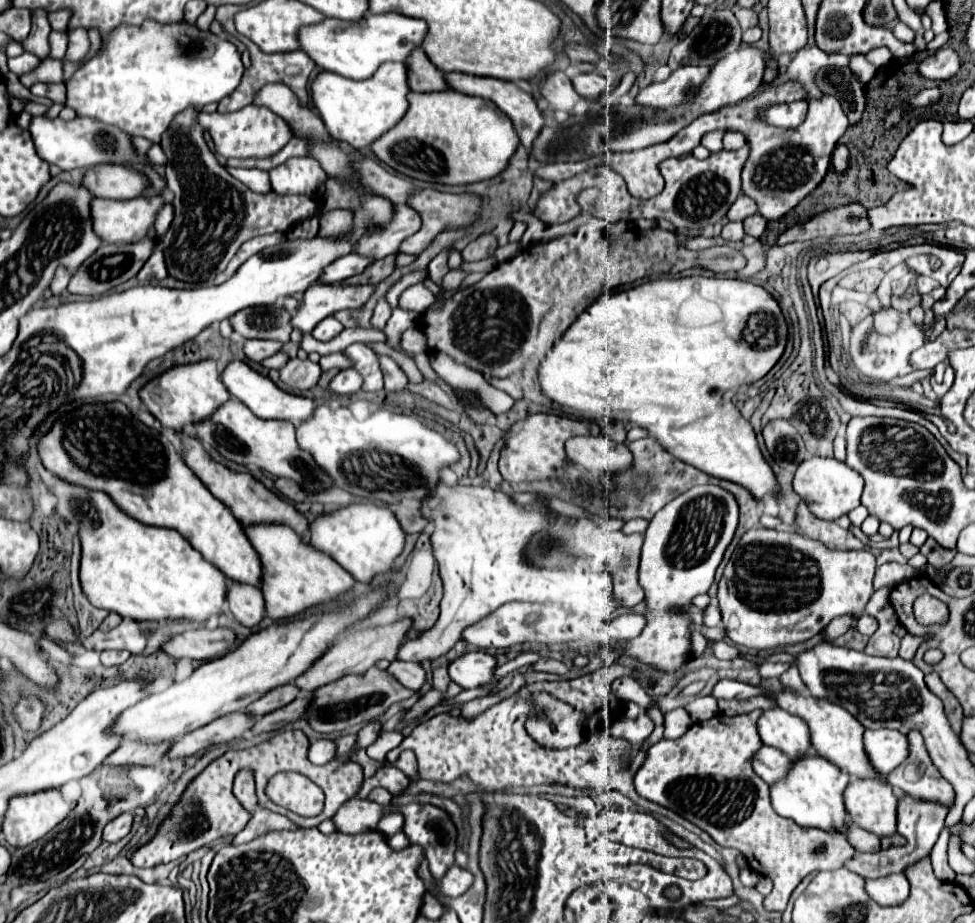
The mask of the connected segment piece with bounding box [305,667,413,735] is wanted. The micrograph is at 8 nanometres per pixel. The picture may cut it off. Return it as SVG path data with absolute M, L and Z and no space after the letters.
M373 667L367 673L361 675L345 675L343 679L337 679L333 683L327 683L311 693L309 707L305 711L305 719L309 725L319 733L339 733L347 727L355 727L359 723L369 723L371 719L379 719L391 703L405 701L413 695L407 687L403 687L391 673L381 671Z

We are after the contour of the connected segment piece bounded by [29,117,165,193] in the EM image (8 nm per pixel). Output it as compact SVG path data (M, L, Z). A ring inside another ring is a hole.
M33 117L29 133L33 137L37 155L61 169L75 169L75 167L93 167L99 163L123 163L123 165L133 165L139 171L145 171L149 179L153 179L155 187L149 187L147 193L157 193L163 189L165 181L149 167L141 163L141 157L135 155L131 147L131 137L121 133L119 127L109 127L103 123L93 123L93 119L83 119L77 117L73 121L63 121L63 119L47 119L47 117Z

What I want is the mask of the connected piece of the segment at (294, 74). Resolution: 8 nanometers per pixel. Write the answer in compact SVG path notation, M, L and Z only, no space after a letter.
M221 5L221 7L217 7L217 15L215 15L215 19L223 25L225 31L229 31L233 37L237 37L237 39L249 49L249 53L251 53L251 65L245 69L243 79L241 79L241 85L239 85L229 97L225 97L225 99L219 101L219 113L233 113L233 111L237 111L237 109L243 109L245 105L251 105L253 99L255 99L255 95L257 95L257 91L259 91L261 87L265 87L265 85L269 85L269 83L279 83L279 81L285 83L285 85L297 95L299 103L305 107L305 105L309 103L307 83L309 83L309 77L311 77L311 73L313 73L313 69L315 69L313 59L311 59L305 51L273 53L273 55L267 55L267 53L259 51L259 49L255 47L253 41L249 41L249 39L247 39L245 35L241 35L241 33L237 33L235 23L233 23L233 17L231 17L231 15L235 15L237 11L241 11L239 5Z

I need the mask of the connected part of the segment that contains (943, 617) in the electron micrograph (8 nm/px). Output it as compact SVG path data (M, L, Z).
M927 593L915 600L913 612L921 625L945 625L949 621L947 605Z

